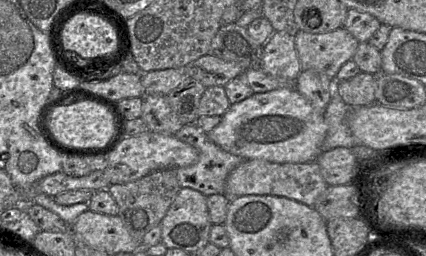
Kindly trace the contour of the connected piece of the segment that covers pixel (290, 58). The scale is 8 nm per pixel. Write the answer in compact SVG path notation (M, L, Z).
M274 32L262 46L259 68L280 81L295 82L300 74L301 64L298 58L294 32Z

